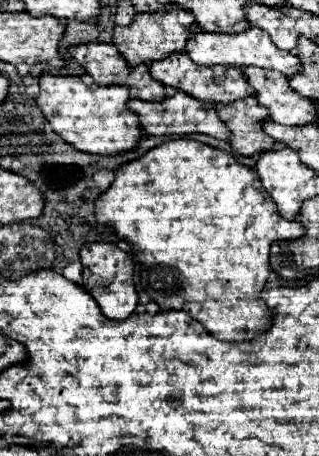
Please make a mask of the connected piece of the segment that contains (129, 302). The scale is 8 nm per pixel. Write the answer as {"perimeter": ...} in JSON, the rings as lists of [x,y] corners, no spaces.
{"perimeter":[[[93,242],[81,248],[83,262],[83,288],[95,298],[103,316],[113,320],[125,320],[137,308],[137,292],[133,282],[133,258],[119,246],[109,242]]]}

